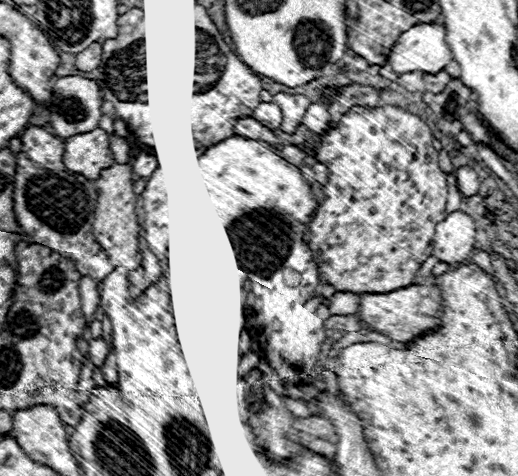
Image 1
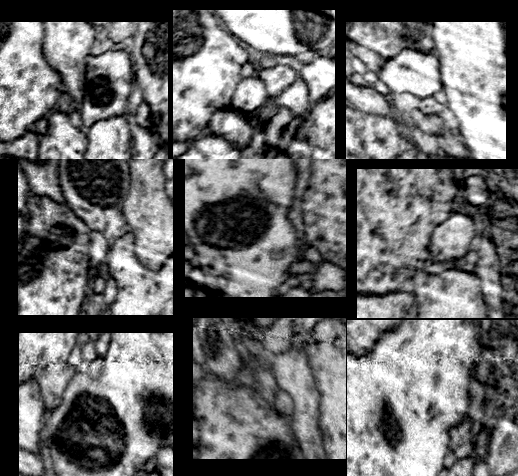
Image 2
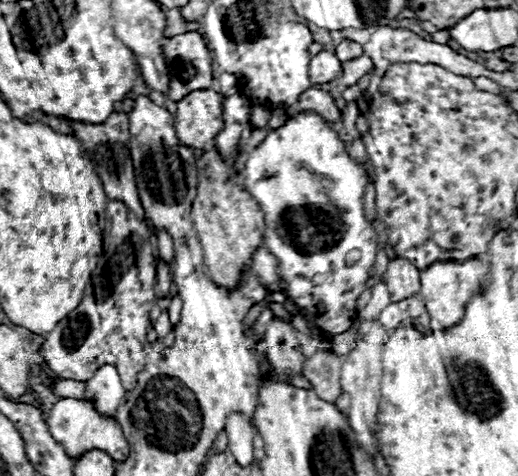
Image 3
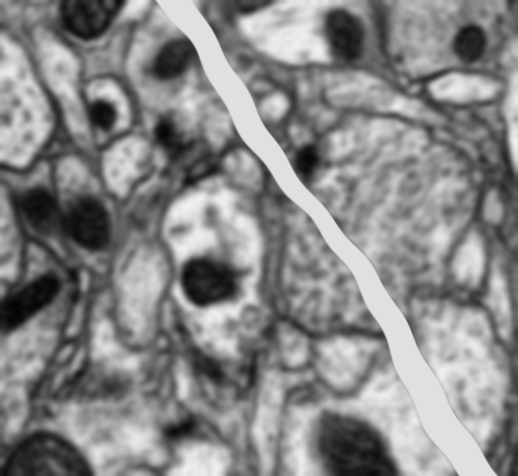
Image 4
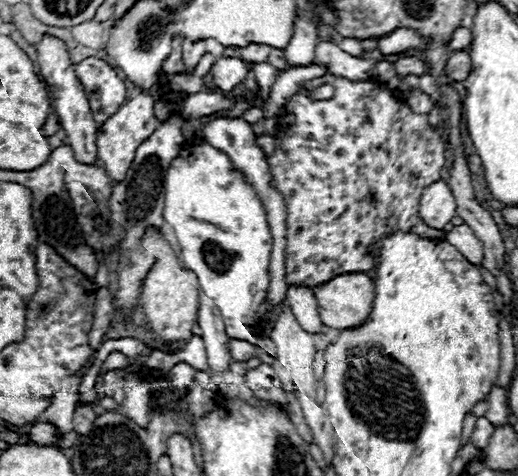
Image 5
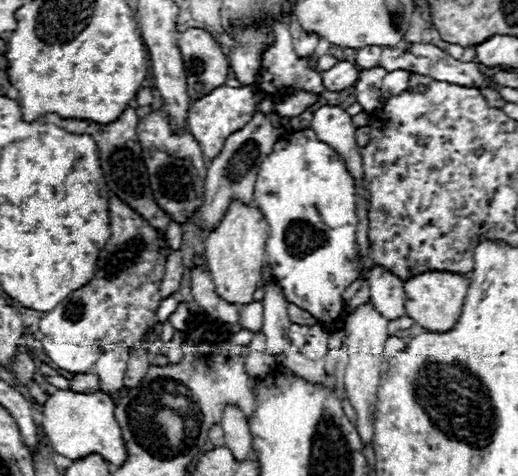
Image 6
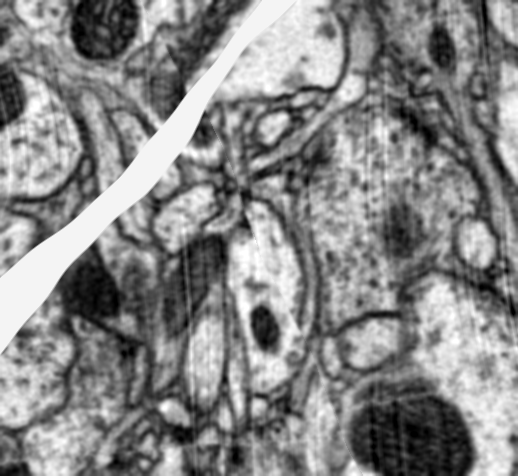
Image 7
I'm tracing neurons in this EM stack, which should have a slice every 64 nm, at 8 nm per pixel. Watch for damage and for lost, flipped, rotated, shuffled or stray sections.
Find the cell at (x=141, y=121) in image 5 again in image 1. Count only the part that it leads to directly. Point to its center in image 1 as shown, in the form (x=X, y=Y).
(x=88, y=152)

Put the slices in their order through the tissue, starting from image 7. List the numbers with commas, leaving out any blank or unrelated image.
7, 5, 6, 4, 3, 2, 1

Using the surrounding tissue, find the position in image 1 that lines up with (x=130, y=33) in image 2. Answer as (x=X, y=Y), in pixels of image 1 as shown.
(x=94, y=60)

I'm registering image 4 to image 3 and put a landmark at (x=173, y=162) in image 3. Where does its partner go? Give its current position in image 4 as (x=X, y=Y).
(x=97, y=211)

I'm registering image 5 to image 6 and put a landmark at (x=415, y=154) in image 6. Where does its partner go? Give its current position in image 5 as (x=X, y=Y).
(x=331, y=165)

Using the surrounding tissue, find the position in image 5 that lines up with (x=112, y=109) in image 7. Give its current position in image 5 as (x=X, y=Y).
(x=78, y=62)

